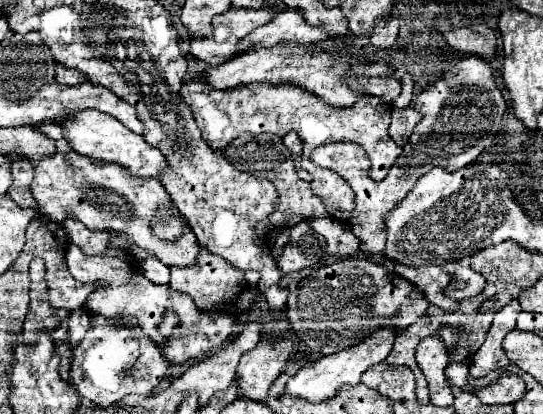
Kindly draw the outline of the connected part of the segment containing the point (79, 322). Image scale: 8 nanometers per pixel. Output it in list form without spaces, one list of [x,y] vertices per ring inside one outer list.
[[[84,308],[70,312],[70,330],[68,330],[68,336],[70,336],[70,346],[72,348],[80,342],[80,338],[84,338],[86,330],[88,330],[88,312]]]

